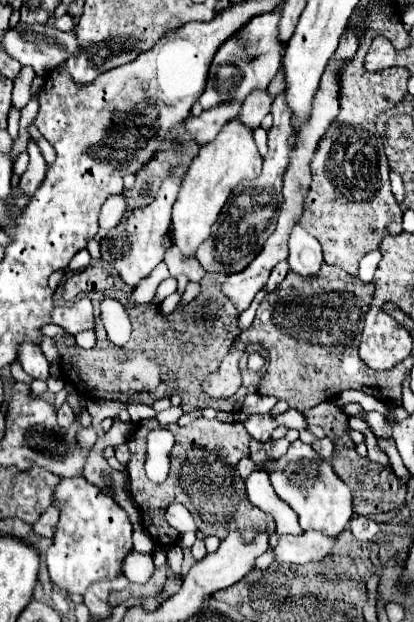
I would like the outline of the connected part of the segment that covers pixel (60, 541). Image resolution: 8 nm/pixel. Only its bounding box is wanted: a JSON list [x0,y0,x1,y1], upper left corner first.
[45,477,132,595]

